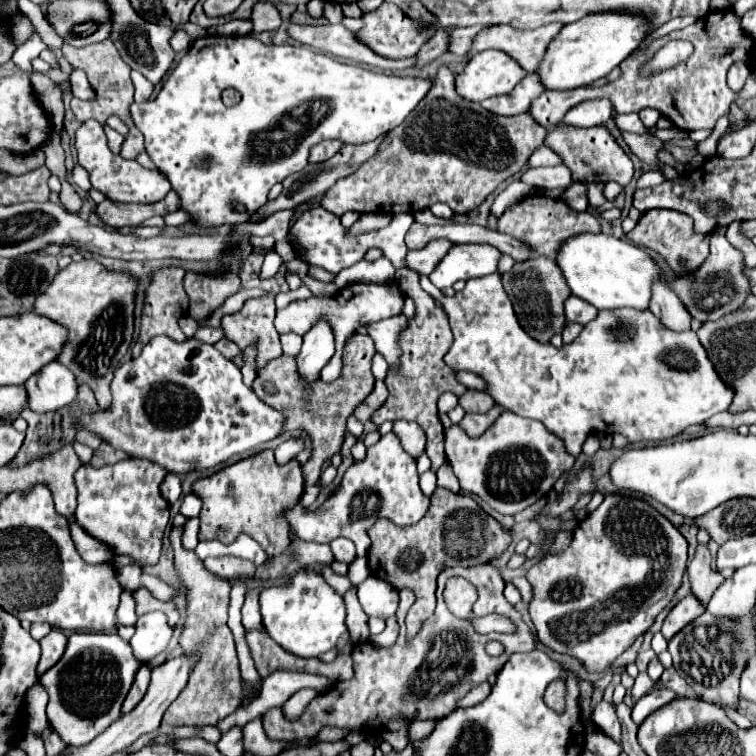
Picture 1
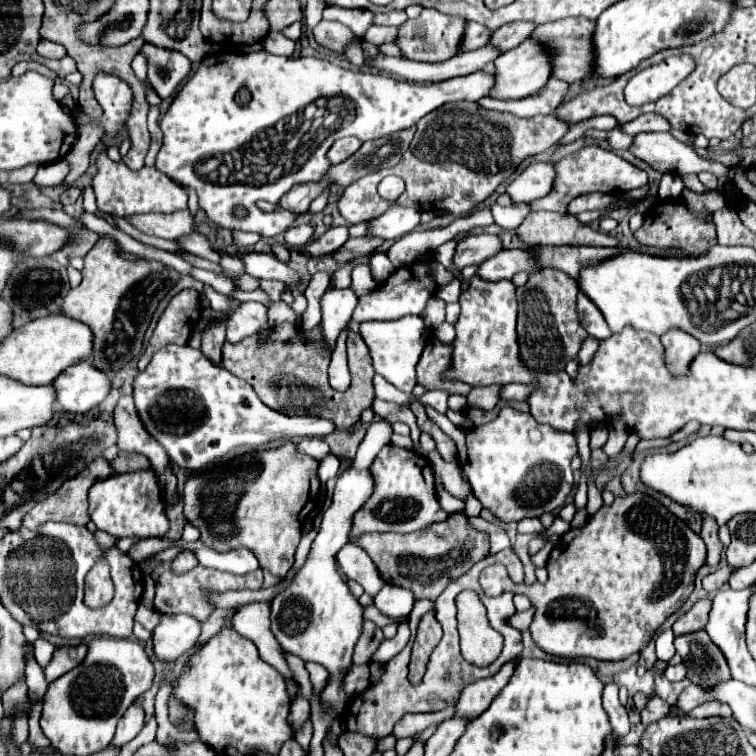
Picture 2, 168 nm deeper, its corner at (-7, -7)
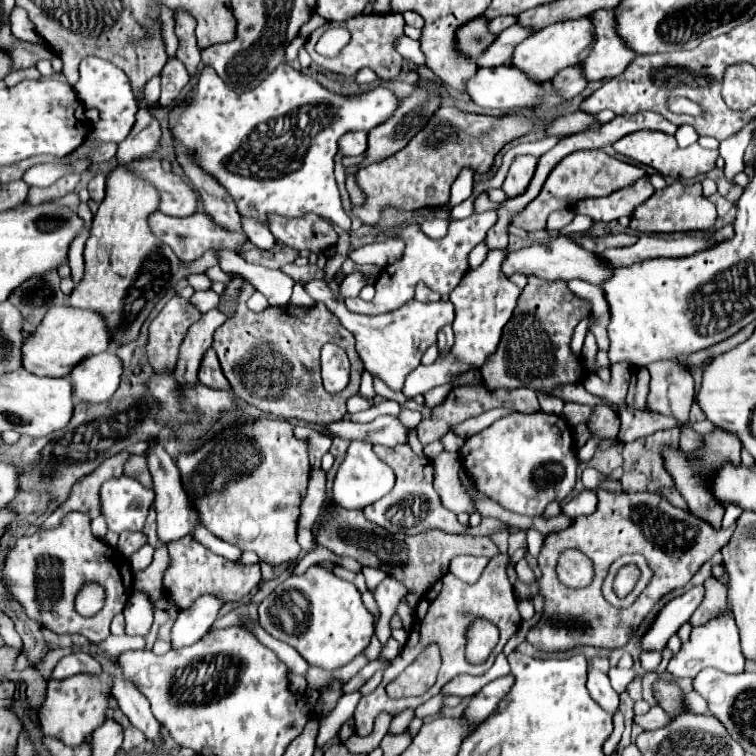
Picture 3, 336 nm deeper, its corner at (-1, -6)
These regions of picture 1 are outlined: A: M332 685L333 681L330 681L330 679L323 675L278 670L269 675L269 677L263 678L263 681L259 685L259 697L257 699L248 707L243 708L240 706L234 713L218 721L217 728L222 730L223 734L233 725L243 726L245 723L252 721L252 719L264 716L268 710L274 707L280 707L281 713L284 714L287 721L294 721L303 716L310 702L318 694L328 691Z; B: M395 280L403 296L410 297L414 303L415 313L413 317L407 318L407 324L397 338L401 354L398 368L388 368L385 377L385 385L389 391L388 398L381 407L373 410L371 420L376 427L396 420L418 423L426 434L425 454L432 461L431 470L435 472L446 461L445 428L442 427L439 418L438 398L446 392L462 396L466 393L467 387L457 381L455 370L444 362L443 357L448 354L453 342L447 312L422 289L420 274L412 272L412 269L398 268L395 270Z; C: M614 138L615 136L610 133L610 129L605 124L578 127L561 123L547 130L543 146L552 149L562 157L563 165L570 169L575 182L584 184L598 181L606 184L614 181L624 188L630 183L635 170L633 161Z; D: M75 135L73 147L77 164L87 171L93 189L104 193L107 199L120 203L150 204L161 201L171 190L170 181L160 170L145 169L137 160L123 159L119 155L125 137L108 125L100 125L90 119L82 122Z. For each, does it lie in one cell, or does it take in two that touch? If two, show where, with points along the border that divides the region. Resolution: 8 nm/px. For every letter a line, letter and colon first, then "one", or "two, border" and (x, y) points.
A: two, border (319, 693), (311, 687), (300, 688), (280, 707)
B: one
C: one
D: two, border (103, 126), (102, 130), (105, 134), (107, 146), (118, 154)

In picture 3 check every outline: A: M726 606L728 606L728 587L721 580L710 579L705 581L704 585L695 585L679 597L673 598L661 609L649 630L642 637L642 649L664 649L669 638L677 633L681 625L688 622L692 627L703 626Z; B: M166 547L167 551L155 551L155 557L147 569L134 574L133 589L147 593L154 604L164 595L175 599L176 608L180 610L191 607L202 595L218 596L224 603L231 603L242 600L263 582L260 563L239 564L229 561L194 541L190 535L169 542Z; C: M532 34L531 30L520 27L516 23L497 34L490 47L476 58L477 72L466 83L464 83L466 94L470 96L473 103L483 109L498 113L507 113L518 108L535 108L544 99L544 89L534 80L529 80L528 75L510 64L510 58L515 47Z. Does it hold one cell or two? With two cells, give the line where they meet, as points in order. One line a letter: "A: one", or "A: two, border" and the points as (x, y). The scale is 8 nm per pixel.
A: two, border (704, 585), (703, 598), (690, 615), (688, 621)
B: two, border (168, 550), (170, 565), (166, 569), (161, 582), (165, 594)
C: two, border (508, 63), (493, 66), (478, 68)

